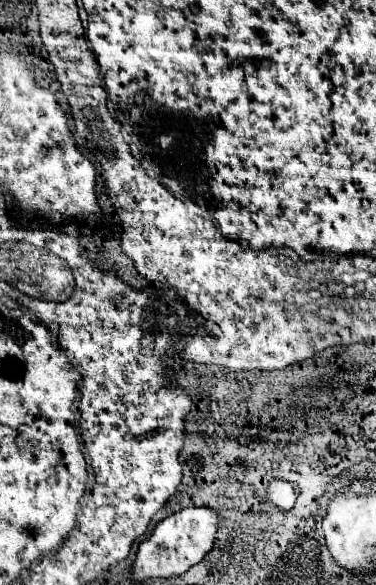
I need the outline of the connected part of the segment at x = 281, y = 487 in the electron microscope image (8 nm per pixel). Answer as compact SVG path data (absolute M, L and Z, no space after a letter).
M272 481L268 485L268 491L266 491L266 501L274 507L278 507L280 511L290 511L294 507L294 501L296 501L296 489L292 487L292 483L288 481Z

